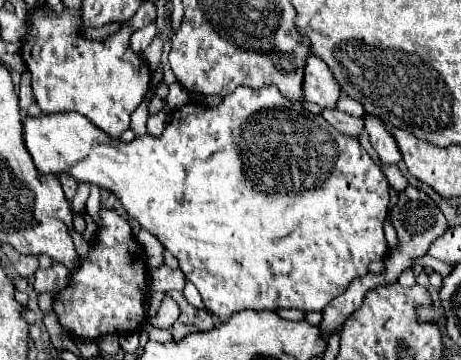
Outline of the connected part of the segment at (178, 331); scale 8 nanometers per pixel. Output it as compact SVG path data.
M184 295L172 297L172 299L178 303L178 307L182 311L176 325L172 325L172 339L174 341L184 339L188 333L202 333L202 331L208 331L214 327L214 319L208 311L188 305Z

